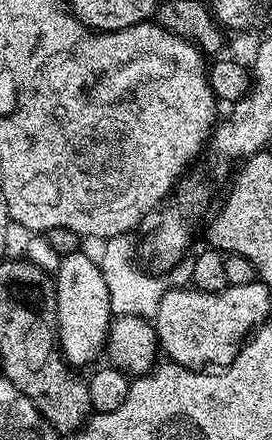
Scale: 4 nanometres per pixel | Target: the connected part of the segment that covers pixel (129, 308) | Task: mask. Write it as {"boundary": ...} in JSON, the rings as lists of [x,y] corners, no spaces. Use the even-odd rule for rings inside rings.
{"boundary":[[[130,235],[112,236],[104,244],[103,258],[99,263],[103,270],[104,282],[108,286],[108,297],[111,298],[111,306],[114,315],[139,316],[145,319],[154,319],[159,310],[159,303],[172,288],[188,287],[193,280],[195,270],[194,255],[187,254],[173,268],[166,273],[152,272],[146,269],[139,270],[135,263],[131,262],[133,252],[133,239]]]}

